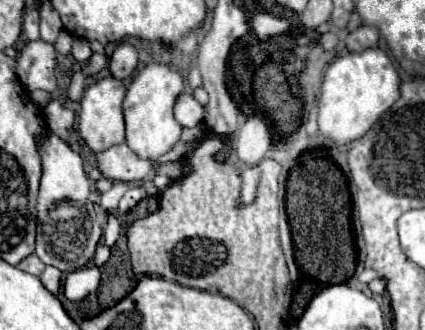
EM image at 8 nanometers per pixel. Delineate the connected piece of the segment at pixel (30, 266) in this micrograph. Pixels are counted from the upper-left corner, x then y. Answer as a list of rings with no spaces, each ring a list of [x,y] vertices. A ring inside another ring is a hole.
[[[35,253],[27,255],[17,267],[19,267],[21,271],[25,271],[25,273],[31,273],[31,275],[41,275],[43,269],[45,269],[45,265],[41,263],[41,259],[39,259]]]

